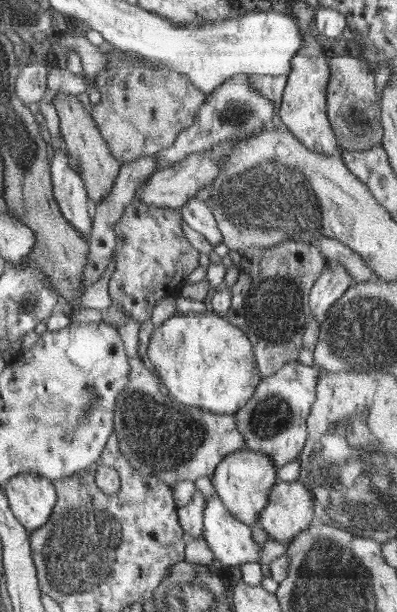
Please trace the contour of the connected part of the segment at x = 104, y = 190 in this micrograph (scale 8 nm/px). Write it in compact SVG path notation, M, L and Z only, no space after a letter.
M59 91L55 95L53 103L60 121L60 134L65 140L65 147L68 149L74 163L79 166L78 171L85 180L91 204L96 206L112 193L123 164L117 160L117 157L113 156L109 143L97 126L96 119L92 116L91 111L81 104L81 100L77 98L77 95Z

